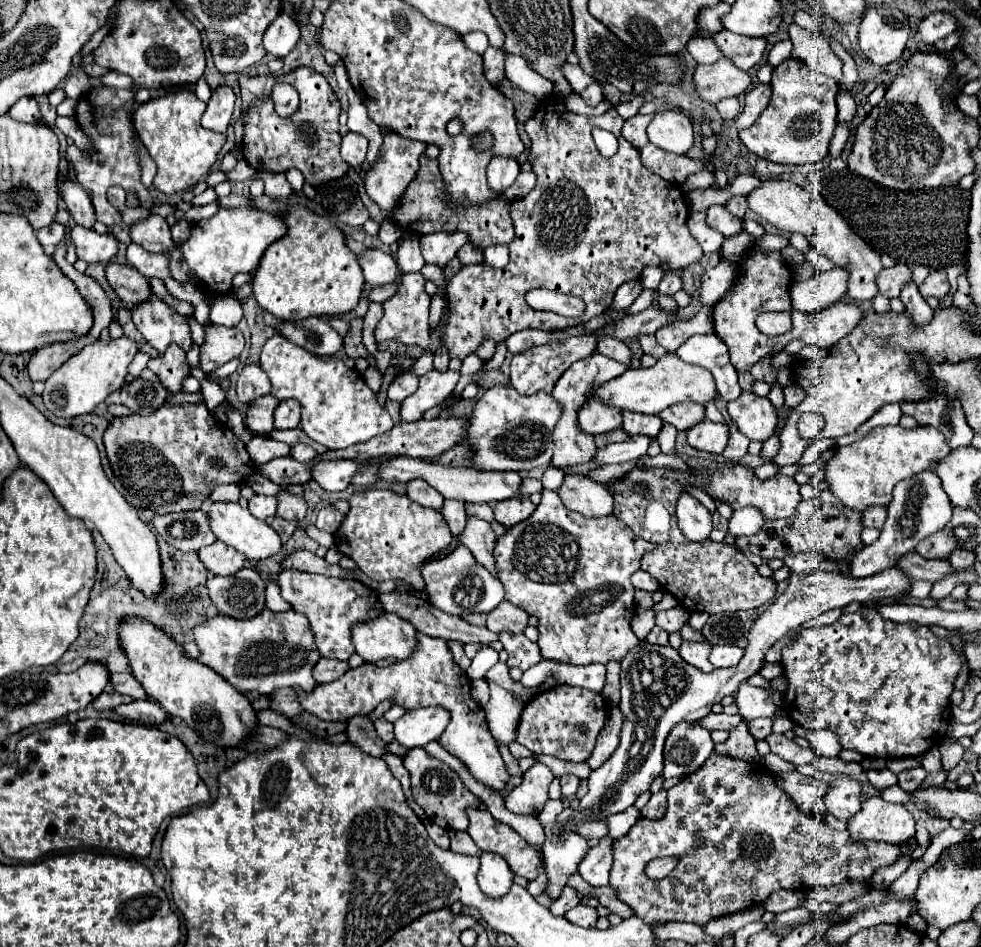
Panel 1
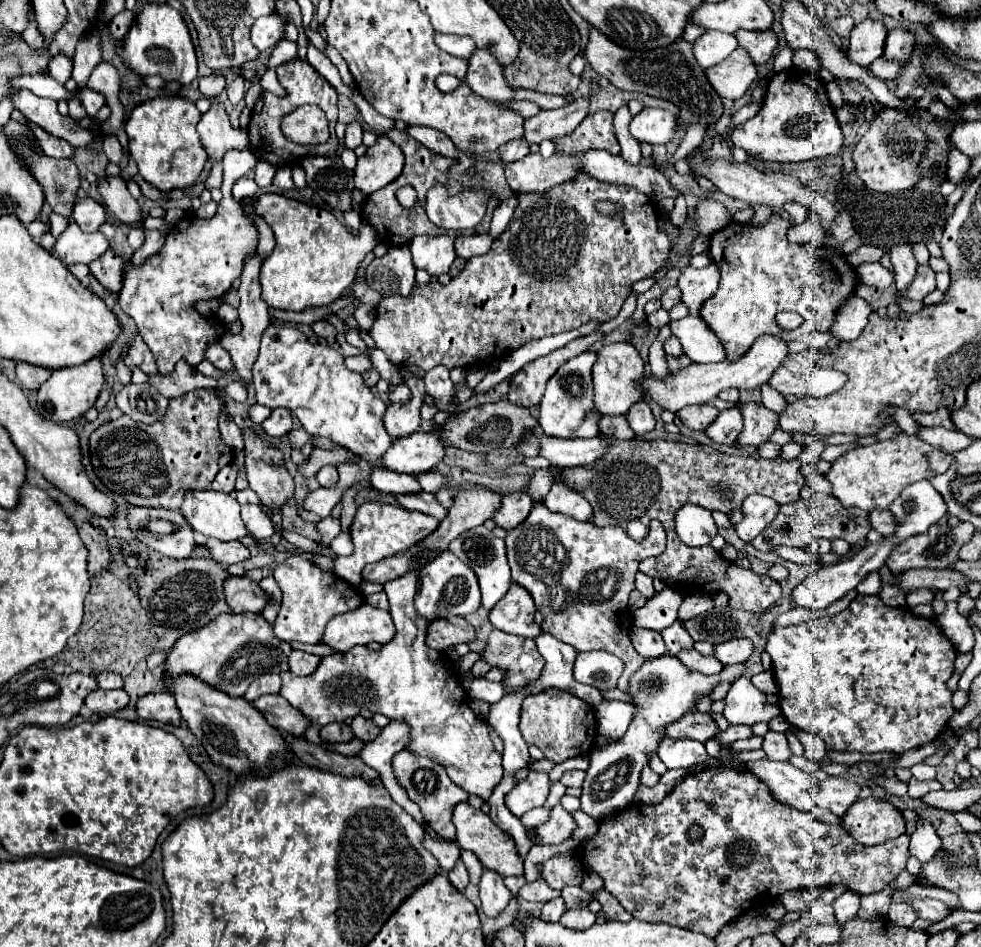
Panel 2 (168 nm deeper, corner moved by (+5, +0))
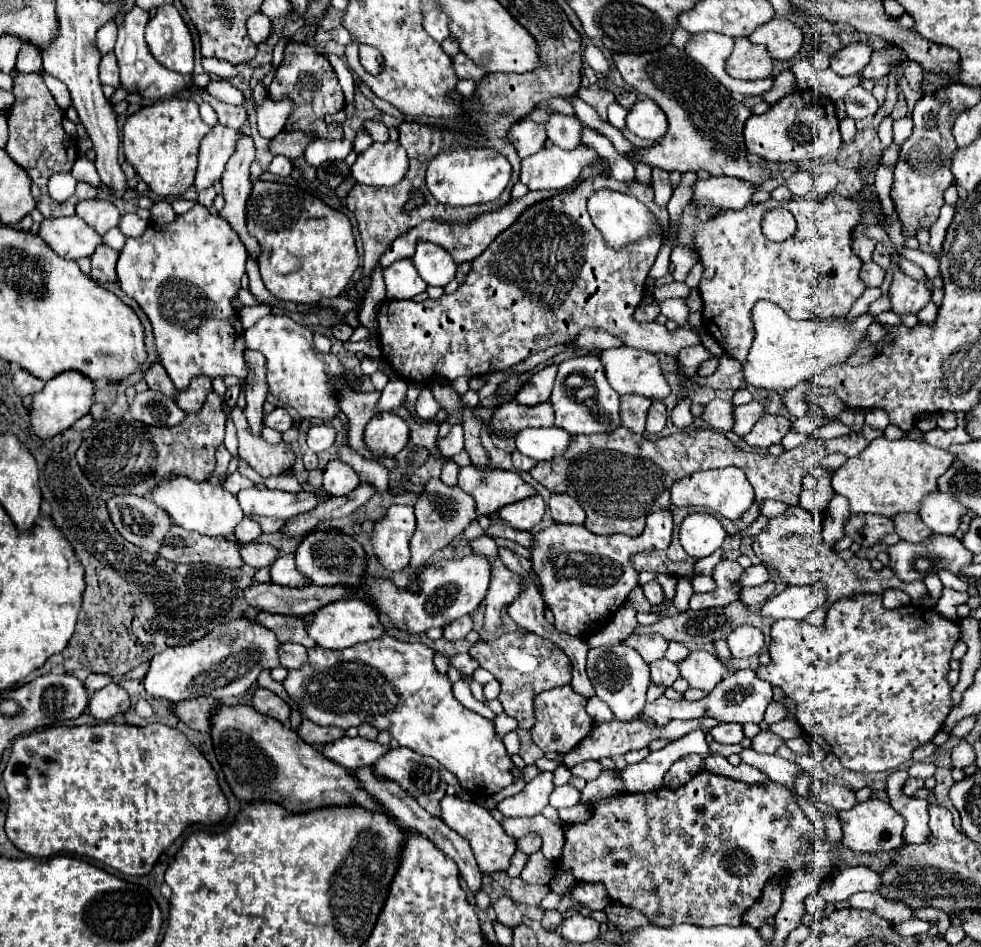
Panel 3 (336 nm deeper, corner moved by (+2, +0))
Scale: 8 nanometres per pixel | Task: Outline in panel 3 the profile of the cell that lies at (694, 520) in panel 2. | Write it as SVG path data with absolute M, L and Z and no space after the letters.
M690 513L682 521L680 543L686 549L686 553L692 553L692 557L702 559L714 553L724 539L724 527L710 513Z

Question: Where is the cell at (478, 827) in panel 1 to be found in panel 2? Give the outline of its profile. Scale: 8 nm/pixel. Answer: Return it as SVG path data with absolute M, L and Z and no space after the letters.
M457 803L455 811L453 811L453 825L457 827L459 847L467 849L467 851L473 851L485 869L493 869L503 877L523 873L523 861L517 855L513 839L505 831L501 831L491 821L491 817L485 815L481 809L473 809L469 803Z

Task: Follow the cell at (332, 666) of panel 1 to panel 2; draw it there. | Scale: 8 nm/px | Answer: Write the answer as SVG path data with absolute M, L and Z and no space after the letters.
M291 651L289 657L289 671L295 675L309 675L319 665L319 657L309 655L305 651Z

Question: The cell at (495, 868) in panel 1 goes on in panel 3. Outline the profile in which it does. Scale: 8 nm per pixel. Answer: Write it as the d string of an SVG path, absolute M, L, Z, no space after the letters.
M500 895L492 907L494 907L496 919L498 919L502 925L512 927L512 929L514 929L516 925L520 925L520 921L522 921L522 913L518 911L516 903L514 903L508 895Z

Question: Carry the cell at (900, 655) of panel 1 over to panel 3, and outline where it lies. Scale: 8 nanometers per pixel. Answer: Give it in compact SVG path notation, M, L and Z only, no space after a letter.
M864 593L858 597L850 597L850 599L842 599L838 603L834 603L824 619L822 627L814 627L806 621L794 621L794 619L778 619L772 625L772 643L770 643L770 657L772 661L768 665L760 665L756 675L764 681L768 681L770 685L780 687L792 701L796 707L796 721L802 725L802 729L810 735L822 737L824 741L828 741L832 745L832 753L840 759L840 763L846 769L852 771L860 771L860 773L876 773L876 771L892 771L896 767L900 767L902 763L912 759L912 751L928 741L934 739L934 735L944 727L944 721L948 717L948 713L952 711L952 701L950 701L950 693L952 693L952 685L948 681L948 671L950 671L950 659L952 659L952 649L956 645L956 641L960 639L960 627L954 621L944 619L942 615L938 615L934 609L928 609L924 605L902 605L896 609L886 609L882 605L882 597L876 593Z

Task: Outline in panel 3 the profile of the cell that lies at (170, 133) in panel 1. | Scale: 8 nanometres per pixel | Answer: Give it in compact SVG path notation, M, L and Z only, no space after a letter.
M178 97L160 99L126 119L122 129L124 155L156 195L178 197L194 183L198 145L208 131L210 127L198 115L198 103Z

